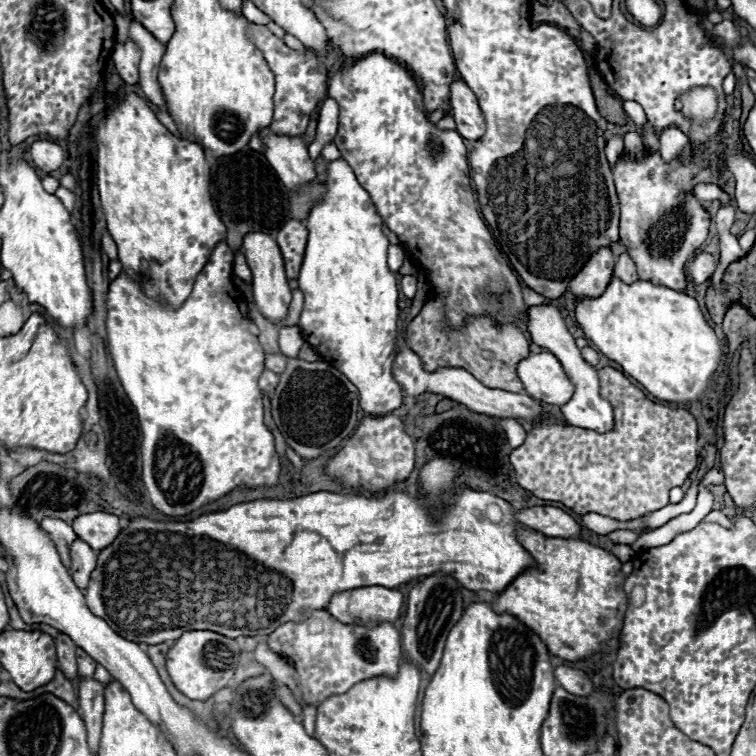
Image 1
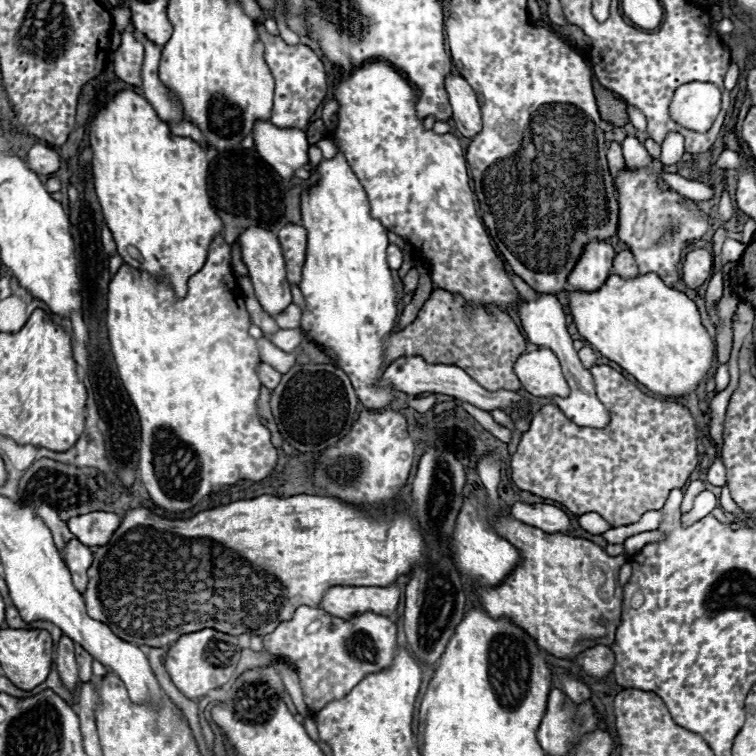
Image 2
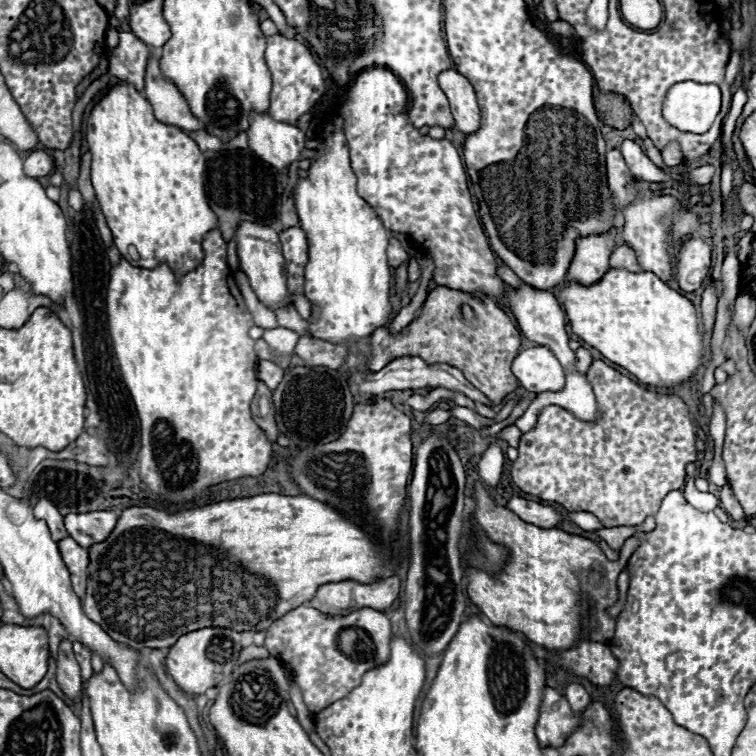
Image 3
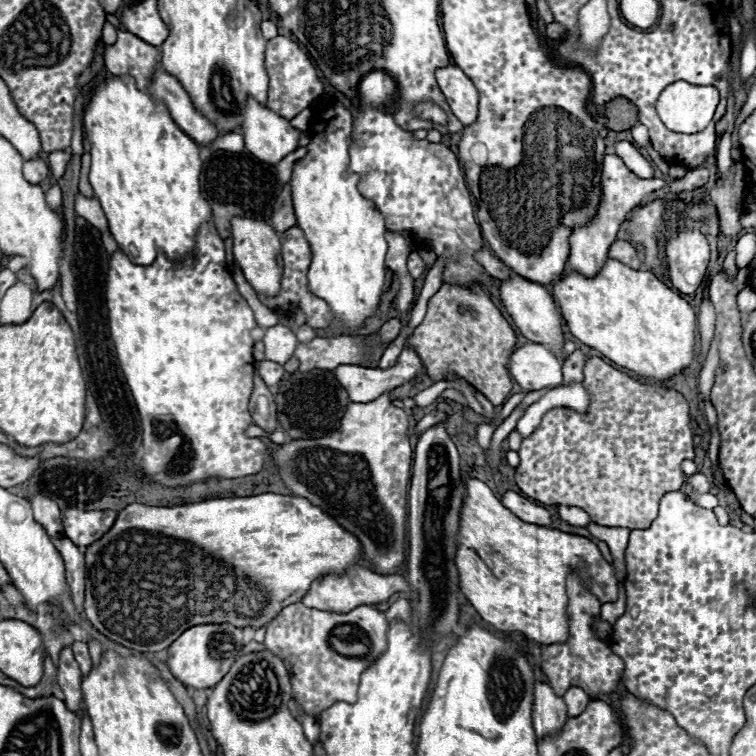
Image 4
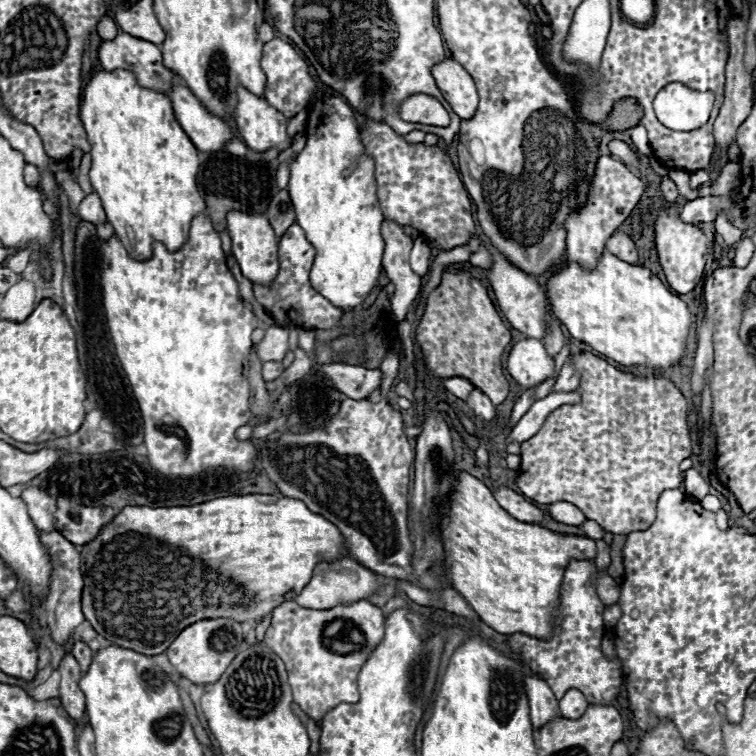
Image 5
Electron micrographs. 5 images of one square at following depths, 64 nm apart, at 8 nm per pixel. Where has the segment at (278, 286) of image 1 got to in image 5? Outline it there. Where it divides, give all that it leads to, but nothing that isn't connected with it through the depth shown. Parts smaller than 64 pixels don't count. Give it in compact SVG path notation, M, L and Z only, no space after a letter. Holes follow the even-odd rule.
M230 210L226 214L226 230L232 238L232 254L238 260L242 274L254 284L270 284L278 274L278 240L264 214L246 214Z

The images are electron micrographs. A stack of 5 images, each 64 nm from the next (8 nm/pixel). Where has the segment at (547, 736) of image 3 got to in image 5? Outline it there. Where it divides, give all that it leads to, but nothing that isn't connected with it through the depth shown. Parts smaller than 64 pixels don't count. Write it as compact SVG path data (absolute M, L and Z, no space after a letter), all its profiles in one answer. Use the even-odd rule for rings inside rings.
M526 674L524 686L526 686L526 694L528 694L530 718L532 718L534 728L540 728L540 726L548 724L552 718L560 716L558 700L554 698L552 690L548 688L548 684L544 680L540 680L532 674Z

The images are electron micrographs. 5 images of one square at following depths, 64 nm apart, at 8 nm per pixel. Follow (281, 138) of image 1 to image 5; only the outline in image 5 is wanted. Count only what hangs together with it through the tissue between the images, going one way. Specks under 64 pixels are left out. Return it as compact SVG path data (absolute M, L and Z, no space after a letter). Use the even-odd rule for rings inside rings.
M238 86L238 104L234 110L238 134L244 138L250 150L264 154L276 146L280 152L290 146L292 138L286 134L288 120L280 110L270 106L264 98L252 94L244 86Z

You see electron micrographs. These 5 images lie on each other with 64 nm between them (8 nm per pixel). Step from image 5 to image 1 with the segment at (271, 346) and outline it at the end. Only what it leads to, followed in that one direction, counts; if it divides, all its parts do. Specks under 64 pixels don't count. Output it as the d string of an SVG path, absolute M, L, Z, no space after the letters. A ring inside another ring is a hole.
M298 326L280 328L278 344L280 344L280 352L282 352L284 356L296 358L296 356L298 356L298 350L300 350L302 344L304 344L304 336L302 336L302 332L300 332Z

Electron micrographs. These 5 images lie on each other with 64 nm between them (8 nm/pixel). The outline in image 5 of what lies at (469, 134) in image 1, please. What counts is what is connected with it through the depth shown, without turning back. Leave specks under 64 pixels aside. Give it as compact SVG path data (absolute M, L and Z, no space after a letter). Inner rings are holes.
M446 58L432 66L432 76L442 90L446 102L452 106L452 110L462 118L468 120L476 112L478 94L472 76L460 66L454 58Z

